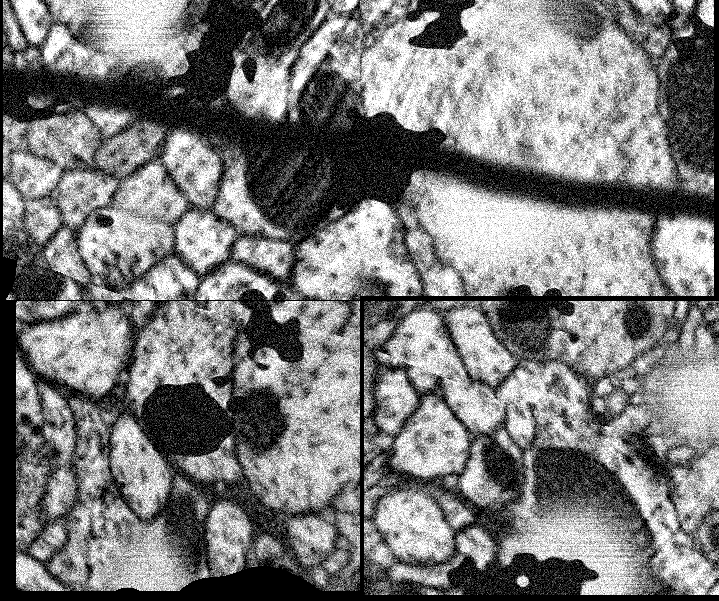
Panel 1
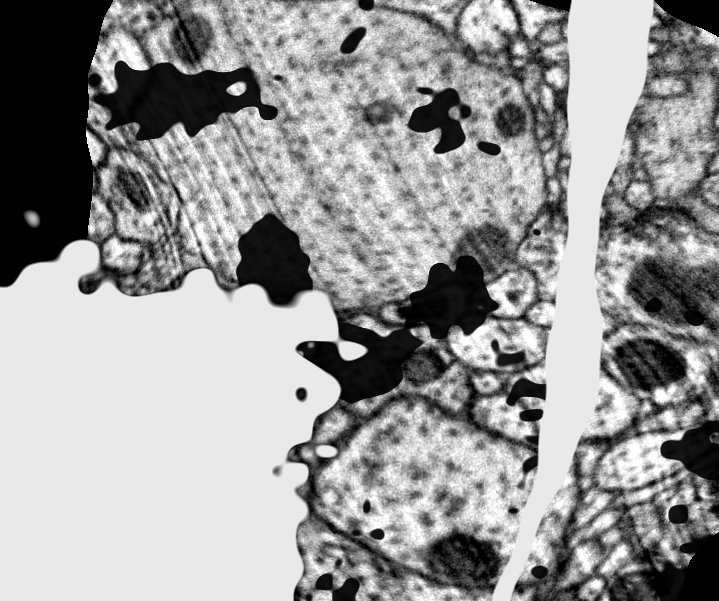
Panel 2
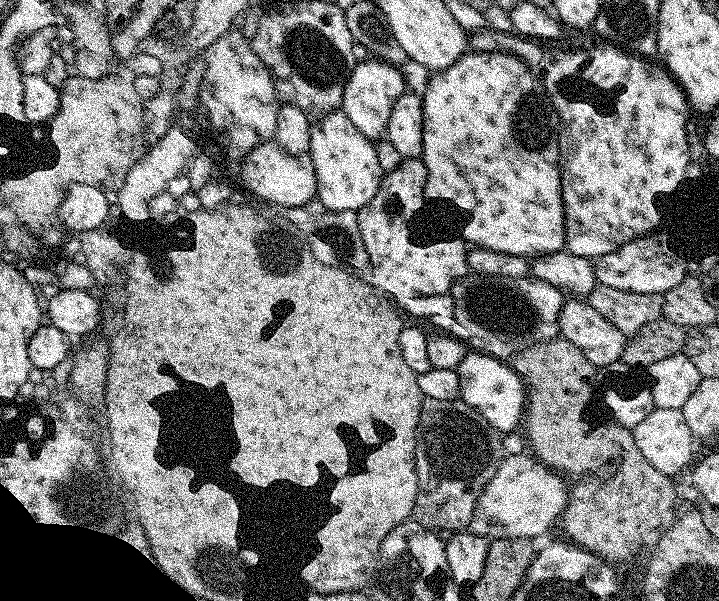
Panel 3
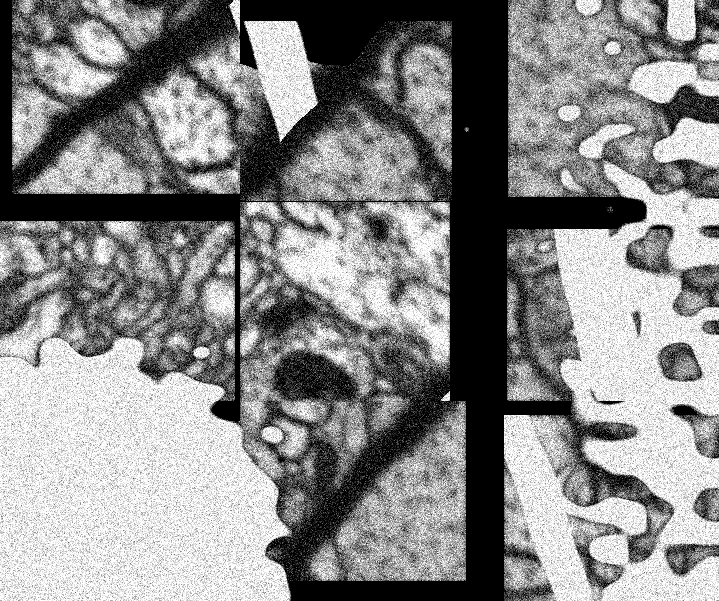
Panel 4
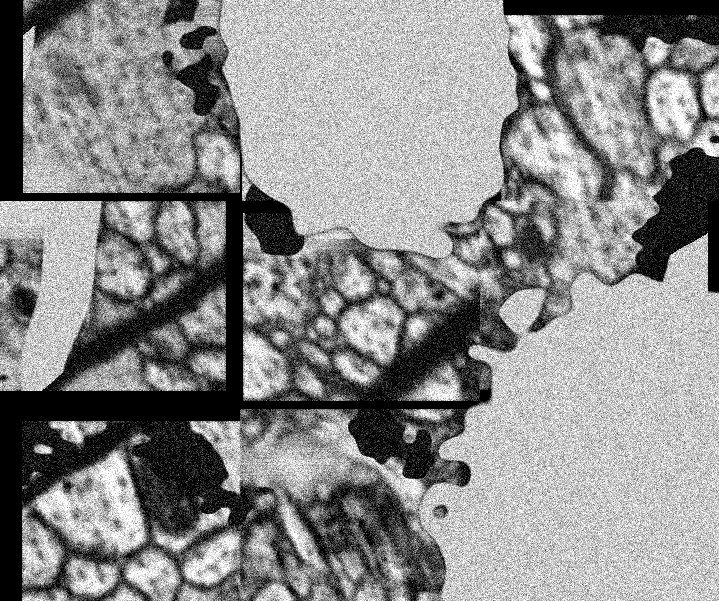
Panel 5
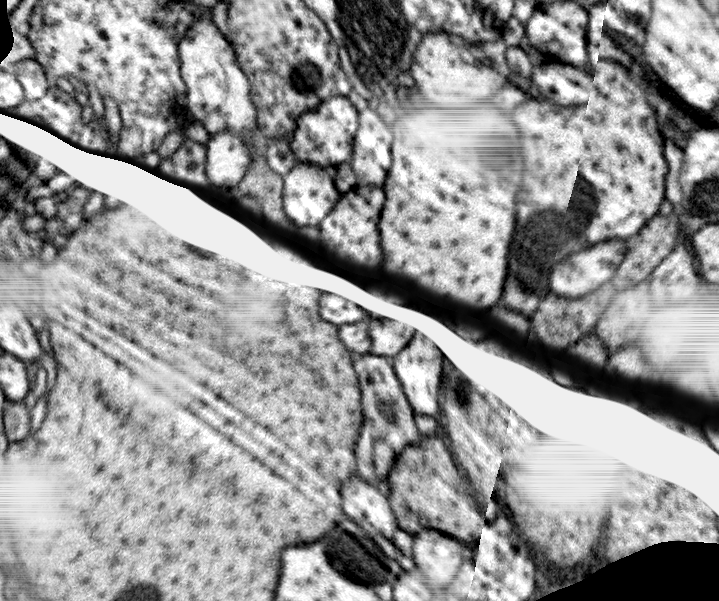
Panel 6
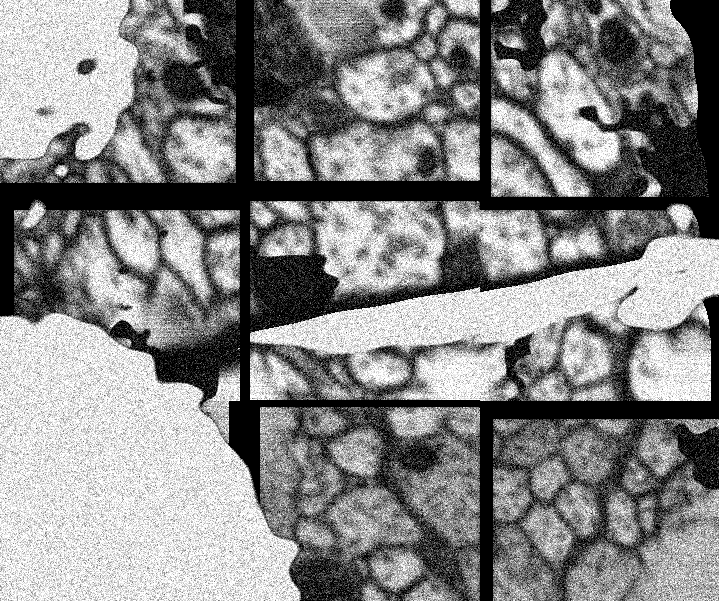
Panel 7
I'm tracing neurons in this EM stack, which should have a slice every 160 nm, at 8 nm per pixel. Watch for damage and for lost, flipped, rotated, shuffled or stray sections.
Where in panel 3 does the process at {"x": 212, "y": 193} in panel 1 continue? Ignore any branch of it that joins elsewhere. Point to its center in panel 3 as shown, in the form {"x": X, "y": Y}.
{"x": 585, "y": 326}

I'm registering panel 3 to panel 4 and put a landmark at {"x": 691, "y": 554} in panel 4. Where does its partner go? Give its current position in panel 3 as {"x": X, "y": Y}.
{"x": 665, "y": 298}

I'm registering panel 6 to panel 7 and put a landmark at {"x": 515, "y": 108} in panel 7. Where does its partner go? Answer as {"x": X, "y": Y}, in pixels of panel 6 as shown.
{"x": 620, "y": 44}

